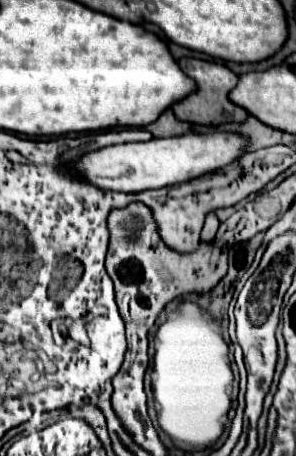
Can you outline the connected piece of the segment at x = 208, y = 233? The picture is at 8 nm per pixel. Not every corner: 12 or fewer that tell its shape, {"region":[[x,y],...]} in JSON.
{"region":[[216,214],[206,216],[202,242],[212,242],[220,222]]}

